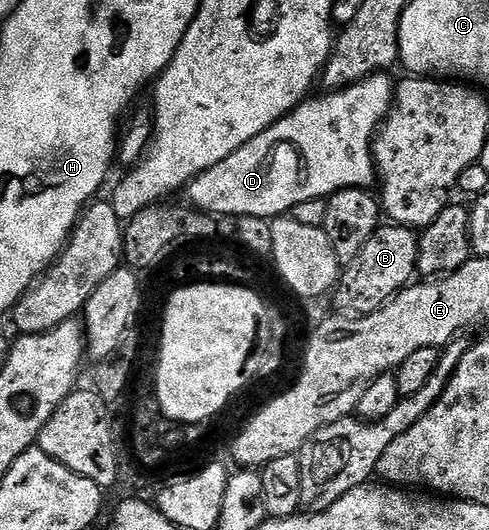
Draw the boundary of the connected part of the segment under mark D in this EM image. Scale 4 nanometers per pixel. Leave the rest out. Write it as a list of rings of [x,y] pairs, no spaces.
[[[385,71],[372,73],[362,81],[346,84],[344,89],[326,92],[325,98],[314,96],[303,101],[284,120],[276,121],[272,128],[243,143],[243,147],[239,147],[239,151],[229,155],[223,163],[215,163],[215,167],[190,181],[187,186],[188,204],[194,210],[217,217],[276,219],[292,214],[293,208],[299,203],[307,203],[307,199],[328,199],[340,189],[369,187],[372,181],[374,184],[373,139],[395,104],[395,81],[389,76]]]

